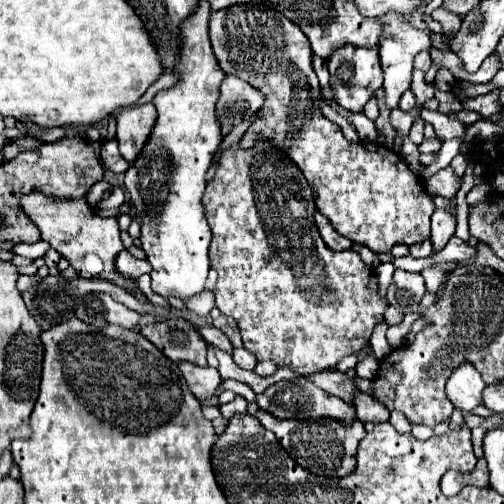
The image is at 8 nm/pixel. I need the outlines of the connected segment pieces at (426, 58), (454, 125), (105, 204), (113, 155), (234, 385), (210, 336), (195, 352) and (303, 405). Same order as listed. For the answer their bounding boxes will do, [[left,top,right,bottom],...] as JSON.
[[414,49,432,71],[421,108,466,141],[100,187,124,209],[100,139,128,173],[222,381,256,401],[202,325,232,353],[140,319,208,367],[256,379,356,423]]

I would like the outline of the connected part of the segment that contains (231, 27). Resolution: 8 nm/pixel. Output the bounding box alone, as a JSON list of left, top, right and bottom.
[210,3,434,253]

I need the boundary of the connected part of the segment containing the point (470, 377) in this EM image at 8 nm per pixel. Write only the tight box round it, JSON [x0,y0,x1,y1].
[446,363,486,411]

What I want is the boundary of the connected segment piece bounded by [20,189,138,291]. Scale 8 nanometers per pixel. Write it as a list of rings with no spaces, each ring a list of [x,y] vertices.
[[[38,189],[26,193],[20,197],[20,207],[30,217],[30,221],[40,229],[42,239],[50,243],[52,249],[56,249],[68,263],[78,271],[84,279],[106,279],[120,287],[126,287],[128,291],[138,291],[136,281],[124,281],[124,277],[116,277],[112,273],[112,261],[116,259],[116,253],[124,249],[120,241],[120,229],[116,217],[98,217],[90,211],[86,196],[82,199],[58,199],[46,193],[40,193]]]

